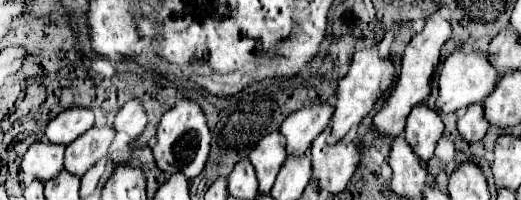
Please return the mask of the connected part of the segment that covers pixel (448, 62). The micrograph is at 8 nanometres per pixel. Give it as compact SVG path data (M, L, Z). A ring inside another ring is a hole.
M460 44L442 64L442 72L438 78L438 100L436 108L440 112L458 112L462 108L468 108L470 104L482 102L496 86L498 74L488 66L486 54L478 54L472 50L472 44Z

